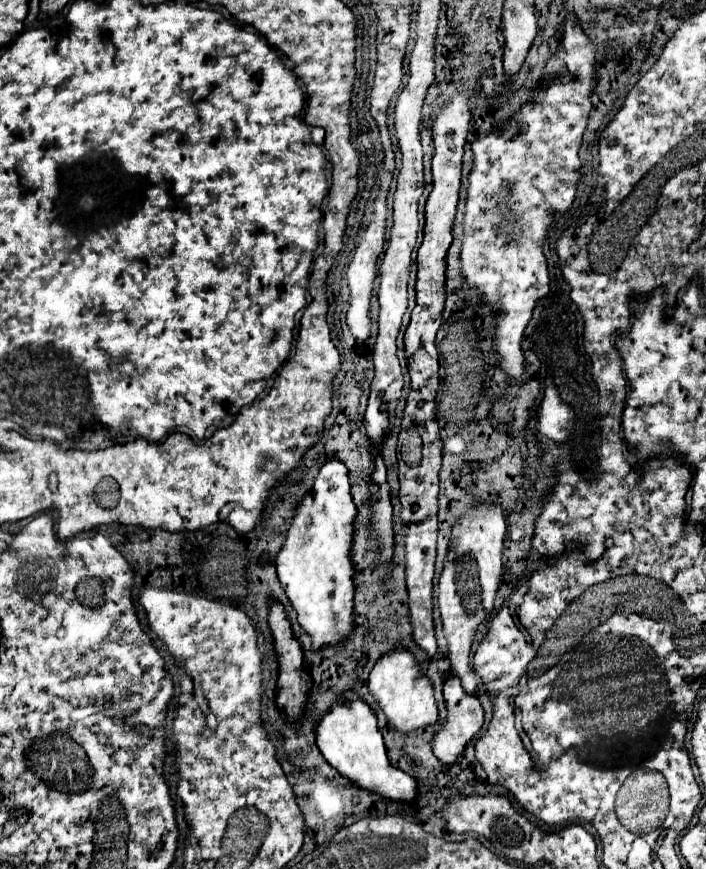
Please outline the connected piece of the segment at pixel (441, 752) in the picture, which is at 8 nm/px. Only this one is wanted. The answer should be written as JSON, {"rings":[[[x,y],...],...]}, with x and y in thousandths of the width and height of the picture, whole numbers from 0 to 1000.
{"rings":[[[637,778],[629,785],[629,806],[632,806],[632,817],[635,817],[635,829],[629,833],[629,838],[615,847],[615,870],[629,877],[632,881],[646,879],[654,870],[657,870],[657,861],[660,856],[680,842],[683,833],[686,833],[686,817],[683,810],[674,801],[666,801],[657,796],[657,792],[652,789],[652,783],[646,778]]]}

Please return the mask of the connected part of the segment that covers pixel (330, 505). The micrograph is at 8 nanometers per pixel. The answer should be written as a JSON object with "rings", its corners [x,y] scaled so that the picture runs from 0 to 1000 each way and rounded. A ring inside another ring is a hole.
{"rings":[[[467,525],[453,536],[442,564],[419,580],[402,626],[391,638],[394,665],[422,707],[422,718],[436,725],[436,730],[442,732],[442,743],[448,748],[493,732],[501,720],[501,656],[493,640],[501,594],[504,582],[496,571],[493,541],[476,525]]]}

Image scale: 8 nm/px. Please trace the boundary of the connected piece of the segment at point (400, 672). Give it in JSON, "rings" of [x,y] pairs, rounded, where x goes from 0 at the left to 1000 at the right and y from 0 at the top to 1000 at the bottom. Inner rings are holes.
{"rings":[[[561,746],[541,755],[524,773],[521,794],[533,803],[535,812],[550,826],[550,835],[564,845],[584,845],[589,840],[601,840],[603,835],[615,835],[620,829],[620,815],[612,799],[609,783],[595,773],[584,753],[569,746]]]}

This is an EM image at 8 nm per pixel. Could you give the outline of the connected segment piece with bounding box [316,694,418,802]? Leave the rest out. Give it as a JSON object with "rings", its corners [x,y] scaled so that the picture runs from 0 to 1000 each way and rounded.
{"rings":[[[487,799],[484,806],[450,831],[448,856],[470,884],[476,884],[487,895],[501,900],[507,907],[524,911],[527,916],[541,916],[558,923],[589,921],[589,898],[572,891],[567,884],[552,881],[541,845],[533,838],[533,824],[524,812],[513,808],[504,799]]]}

